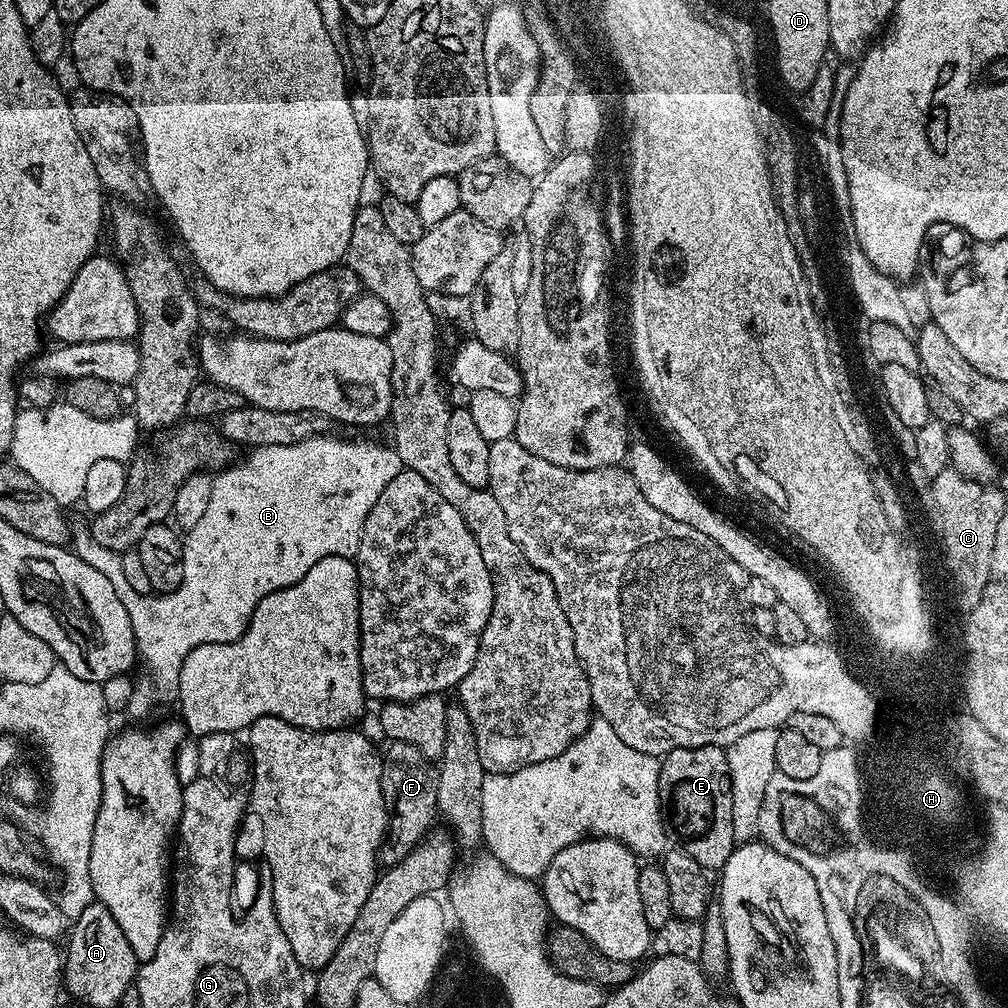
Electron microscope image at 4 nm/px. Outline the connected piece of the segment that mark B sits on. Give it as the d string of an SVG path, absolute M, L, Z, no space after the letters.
M325 434L323 436L315 436L314 438L306 438L302 442L294 442L290 446L262 446L261 448L254 448L247 453L249 456L241 464L236 462L223 470L217 471L212 476L210 503L202 514L202 519L192 528L187 529L186 535L183 537L184 577L174 592L161 592L149 595L136 593L130 588L122 572L121 553L114 550L106 550L106 546L94 542L91 535L88 534L78 537L76 544L74 540L76 555L82 558L82 562L94 566L94 570L98 570L102 574L106 574L106 578L110 578L110 582L114 586L118 598L122 598L122 606L126 606L126 614L130 614L130 626L134 630L134 638L136 639L136 655L142 668L144 664L149 678L152 679L152 700L154 703L168 704L176 700L178 674L182 670L182 662L186 658L186 654L190 654L190 650L194 650L203 644L229 644L230 642L234 642L247 630L258 602L262 602L262 598L266 598L286 586L294 586L294 582L298 582L303 578L306 570L310 570L310 566L314 566L314 562L322 562L322 558L326 558L327 556L355 557L360 545L360 539L362 538L364 523L374 506L374 502L378 502L378 494L382 494L382 490L386 490L386 486L390 486L393 478L401 472L402 465L395 447L387 446L388 448L383 448L382 445L371 444L368 440L339 440L338 437L332 435Z

